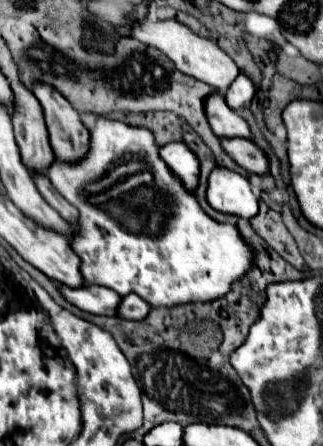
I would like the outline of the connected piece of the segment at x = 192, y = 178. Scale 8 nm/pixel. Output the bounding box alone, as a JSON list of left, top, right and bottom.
[161,142,199,190]

